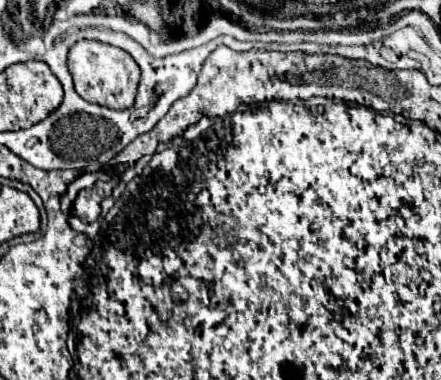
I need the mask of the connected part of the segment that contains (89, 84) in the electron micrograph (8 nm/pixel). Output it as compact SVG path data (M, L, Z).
M83 39L69 51L69 71L75 81L75 91L89 103L107 105L111 109L127 109L135 103L141 69L135 59L119 47Z

